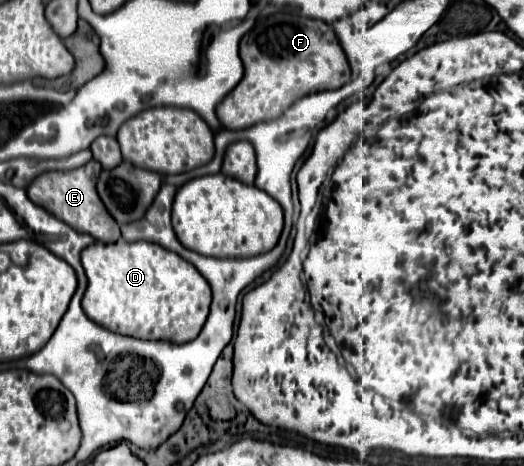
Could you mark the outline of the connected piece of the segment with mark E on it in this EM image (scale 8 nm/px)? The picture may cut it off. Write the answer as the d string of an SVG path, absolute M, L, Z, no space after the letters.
M90 160L88 164L84 164L82 168L76 168L76 170L44 172L38 178L34 178L34 182L26 188L28 198L36 206L40 206L46 212L50 212L52 216L56 216L58 220L72 226L76 232L86 232L104 244L118 242L120 228L114 222L114 218L108 214L108 210L104 208L102 200L96 194L96 178L98 178L100 170L102 170L102 166L96 160Z

